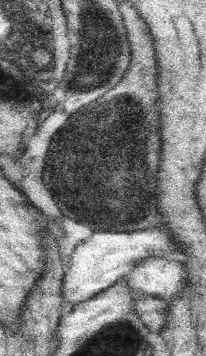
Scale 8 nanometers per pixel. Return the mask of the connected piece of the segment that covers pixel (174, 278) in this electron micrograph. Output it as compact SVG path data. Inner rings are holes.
M149 256L145 260L139 260L131 272L127 272L122 282L129 287L132 292L132 311L141 321L141 324L148 332L159 334L162 324L165 322L167 302L171 302L178 294L186 288L184 280L186 279L183 264L175 261L174 258L155 258Z

